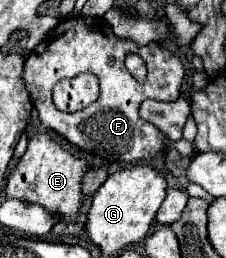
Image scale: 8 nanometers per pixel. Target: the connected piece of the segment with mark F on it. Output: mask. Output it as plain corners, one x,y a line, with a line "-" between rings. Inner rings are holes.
74,16
70,20
62,20
34,48
34,52
24,64
22,78
30,94
30,100
38,110
40,122
84,152
90,152
110,162
136,164
136,162
152,160
164,150
168,150
166,134
160,132
154,124
144,122
138,116
138,108
146,98
174,102
180,96
184,68
172,52
160,48
156,42
138,48
130,38
118,38
110,30
104,18
-
126,52
136,52
146,62
148,72
144,82
138,82
126,70
124,66
-
80,70
90,70
92,74
98,76
100,80
98,100
80,112
72,112
72,114
58,112
52,104
52,86
62,78
72,78
80,74

